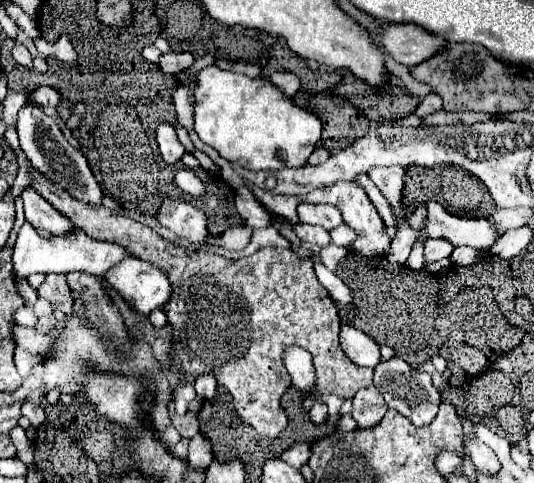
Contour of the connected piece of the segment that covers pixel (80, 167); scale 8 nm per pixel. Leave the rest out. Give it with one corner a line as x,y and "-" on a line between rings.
31,103
23,105
23,109
19,111
17,133
19,133
21,149
27,155
27,159
31,161
33,169
37,169
51,183
61,185
65,191
69,191
69,195
85,201
87,205
93,205
93,207
103,205
103,191
101,191
99,183
95,181
95,177
87,165
87,159
67,143
59,125
51,117
47,117
45,111
41,111
39,107
35,107

